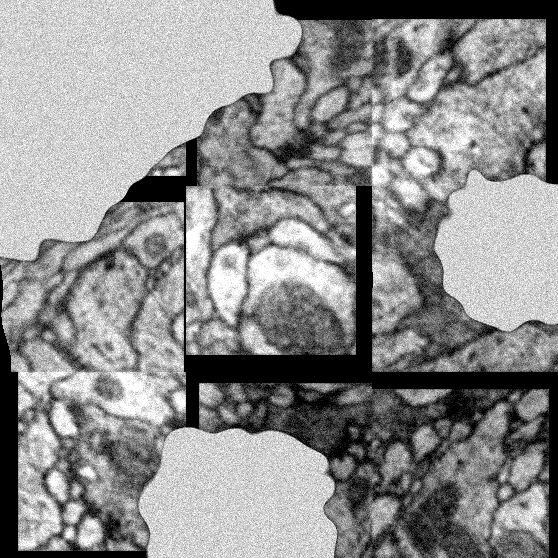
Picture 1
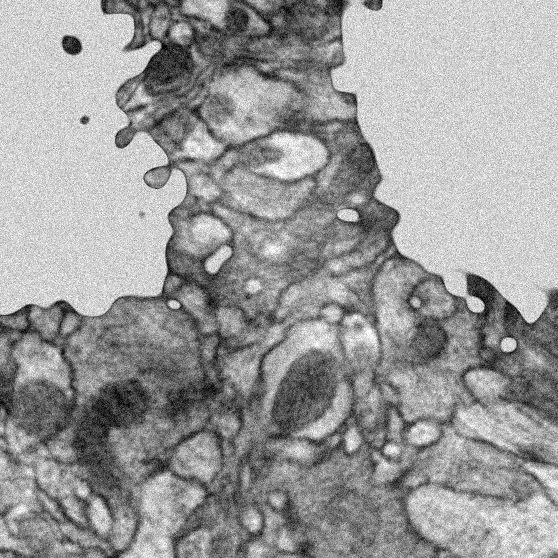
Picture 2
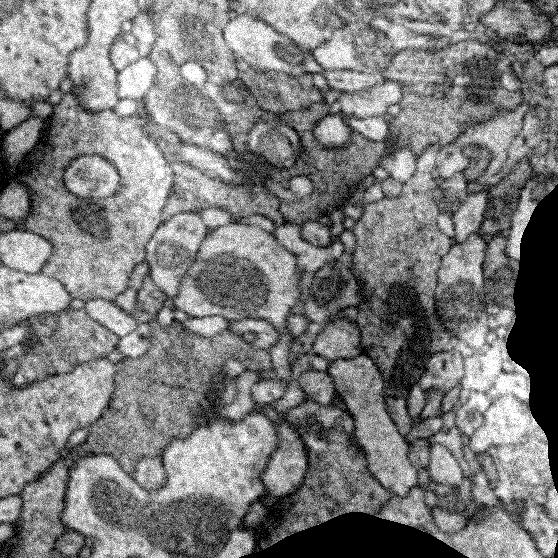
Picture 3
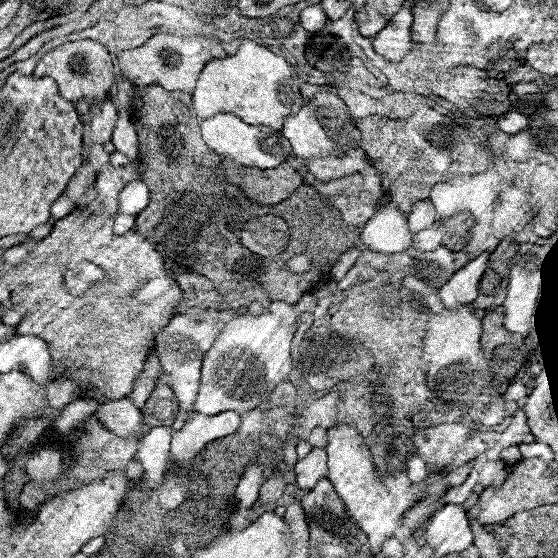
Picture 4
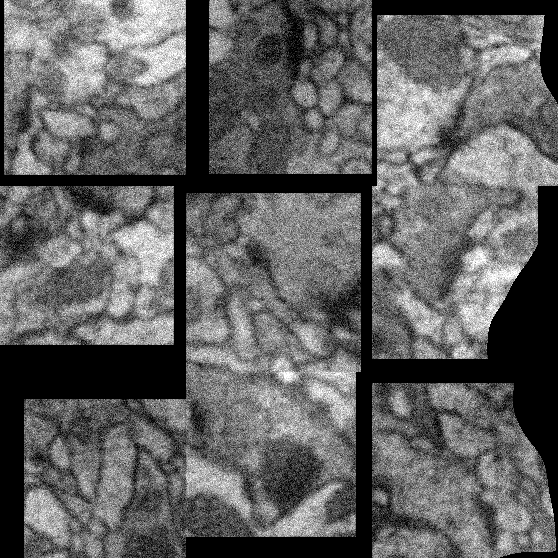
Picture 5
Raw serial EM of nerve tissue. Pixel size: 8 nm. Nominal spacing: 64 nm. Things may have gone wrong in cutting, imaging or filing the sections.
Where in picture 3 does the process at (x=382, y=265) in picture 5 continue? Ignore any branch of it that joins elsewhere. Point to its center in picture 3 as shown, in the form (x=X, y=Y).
(x=21, y=251)

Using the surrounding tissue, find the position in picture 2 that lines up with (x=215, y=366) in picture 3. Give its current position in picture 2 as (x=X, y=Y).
(x=294, y=502)

